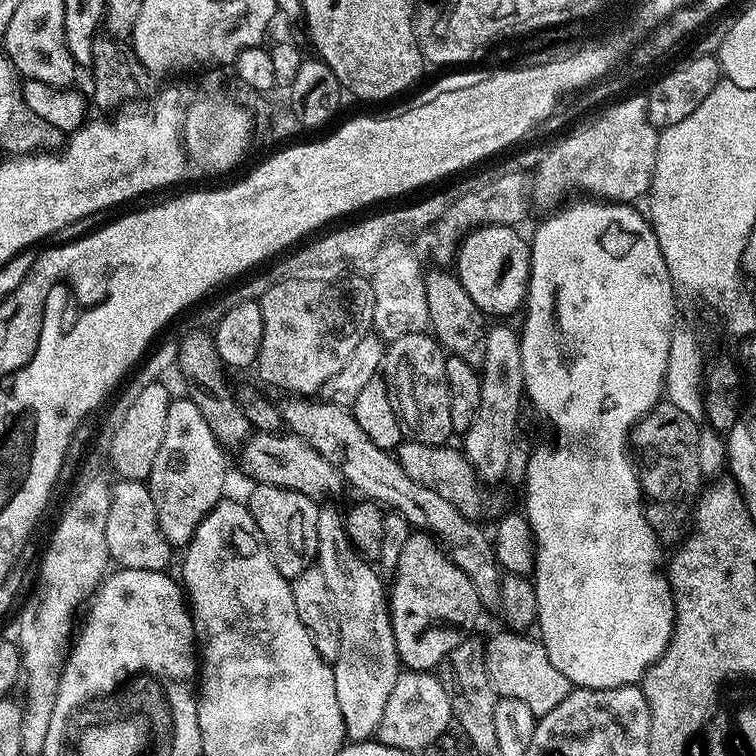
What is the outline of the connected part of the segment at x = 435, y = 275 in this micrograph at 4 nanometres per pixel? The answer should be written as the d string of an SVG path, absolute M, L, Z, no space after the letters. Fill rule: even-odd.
M425 271L423 273L426 286L428 328L431 335L435 336L440 341L441 348L451 355L479 366L483 362L486 317L478 306L474 306L470 294L466 294L466 290L451 271L436 271L440 272Z

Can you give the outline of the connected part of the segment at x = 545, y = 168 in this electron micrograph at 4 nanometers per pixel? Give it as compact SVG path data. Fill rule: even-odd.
M643 95L622 99L617 99L613 108L605 107L605 112L585 128L551 145L547 159L532 177L531 199L536 208L559 205L567 192L584 193L609 202L636 202L647 193L654 174L658 130L650 122L648 101Z

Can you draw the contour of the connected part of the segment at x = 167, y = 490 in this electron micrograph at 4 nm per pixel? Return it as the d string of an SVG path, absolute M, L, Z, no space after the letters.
M191 398L173 399L170 410L166 410L166 434L162 434L162 446L154 458L154 470L150 470L146 481L150 490L150 498L154 498L158 524L169 544L173 546L189 544L202 518L206 518L208 511L220 503L225 495L224 475L228 472L228 464L224 461L224 456L226 456L225 449L221 448L219 442L216 441L214 430L210 430L206 418L202 418L202 410L198 410L198 406Z

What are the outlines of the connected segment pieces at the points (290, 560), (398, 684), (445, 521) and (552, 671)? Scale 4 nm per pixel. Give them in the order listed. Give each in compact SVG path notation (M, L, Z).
M256 484L253 492L246 497L246 503L254 522L258 522L258 530L262 530L262 538L274 558L280 573L290 582L296 579L298 574L302 574L306 569L316 564L318 554L318 514L320 508L317 501L306 494L298 494L294 490L286 490L278 486L269 484Z
M404 670L394 682L394 690L390 690L386 710L382 710L378 739L381 744L391 748L401 748L409 754L416 754L437 743L441 739L439 736L448 727L451 729L453 724L450 698L439 675L432 672Z
M292 398L288 405L283 405L282 415L283 423L291 429L295 435L307 442L310 446L314 446L314 450L318 450L318 454L322 454L322 458L326 458L326 462L330 462L340 471L341 477L349 484L357 488L359 494L365 500L375 500L377 504L388 510L395 510L404 515L408 523L413 529L421 532L427 532L428 535L434 537L437 544L444 549L454 566L458 566L462 570L462 574L466 574L466 578L470 578L470 582L474 584L474 590L478 594L481 605L485 609L495 609L500 603L500 577L502 569L496 563L496 555L492 549L492 542L489 533L483 532L476 525L477 521L471 516L464 516L450 502L446 502L446 498L442 498L442 494L438 494L434 490L430 490L426 486L422 486L418 482L414 482L414 478L410 478L410 474L406 474L406 470L402 470L400 461L389 449L374 446L374 442L370 442L370 438L366 438L366 434L358 426L358 422L352 416L351 411L345 407L327 402L317 402L312 398Z
M499 630L484 644L484 666L497 697L518 698L518 702L526 702L530 710L539 718L550 714L562 698L571 692L574 685L555 669L554 662L546 654L539 639L528 634L517 634L511 630Z

